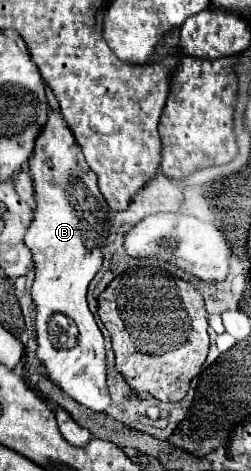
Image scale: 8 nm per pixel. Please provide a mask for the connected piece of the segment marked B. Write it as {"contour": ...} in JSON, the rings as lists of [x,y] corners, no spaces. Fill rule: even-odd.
{"contour":[[[49,110],[47,122],[39,130],[35,140],[35,150],[29,160],[29,170],[33,174],[35,188],[35,208],[33,220],[25,234],[25,246],[33,254],[35,264],[35,282],[31,286],[31,298],[37,310],[35,318],[35,334],[37,334],[37,358],[47,368],[49,380],[55,382],[65,394],[69,394],[75,402],[87,406],[89,410],[107,410],[111,404],[107,392],[107,358],[105,358],[105,338],[97,328],[97,322],[87,304],[87,286],[103,264],[101,246],[107,242],[111,234],[109,224],[109,208],[103,200],[103,194],[97,188],[95,172],[91,172],[89,164],[83,160],[83,152],[79,144],[75,144],[75,136],[61,112]]]}

